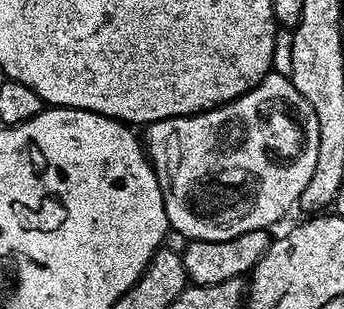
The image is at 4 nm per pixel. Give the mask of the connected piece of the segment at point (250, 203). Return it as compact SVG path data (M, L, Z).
M278 74L267 75L257 87L241 94L228 104L221 104L217 108L211 108L208 112L198 112L195 116L170 116L164 120L158 120L146 125L147 140L145 136L145 151L151 167L155 169L161 194L165 202L165 214L168 225L175 228L181 235L187 236L188 241L193 240L232 240L249 230L270 229L290 208L294 209L299 203L301 190L309 183L309 177L313 174L313 166L317 166L317 142L319 141L319 127L317 126L317 114L313 114L313 106L301 98L297 86L286 76Z

